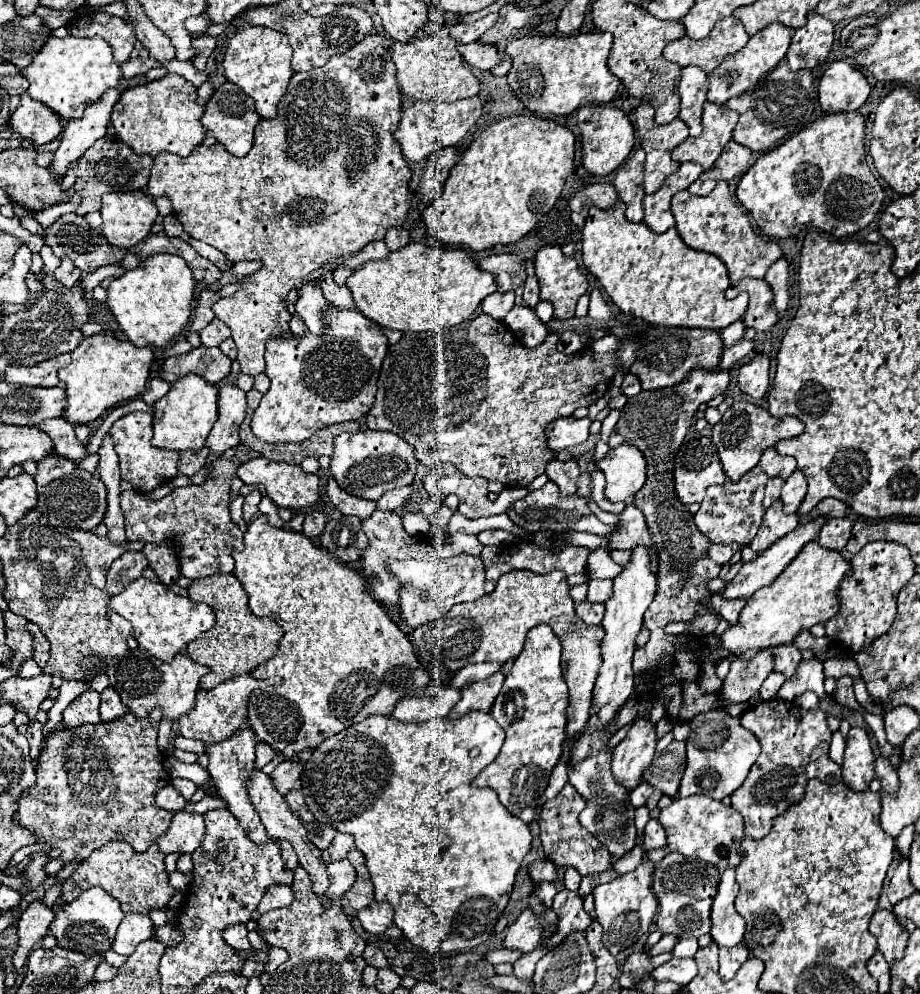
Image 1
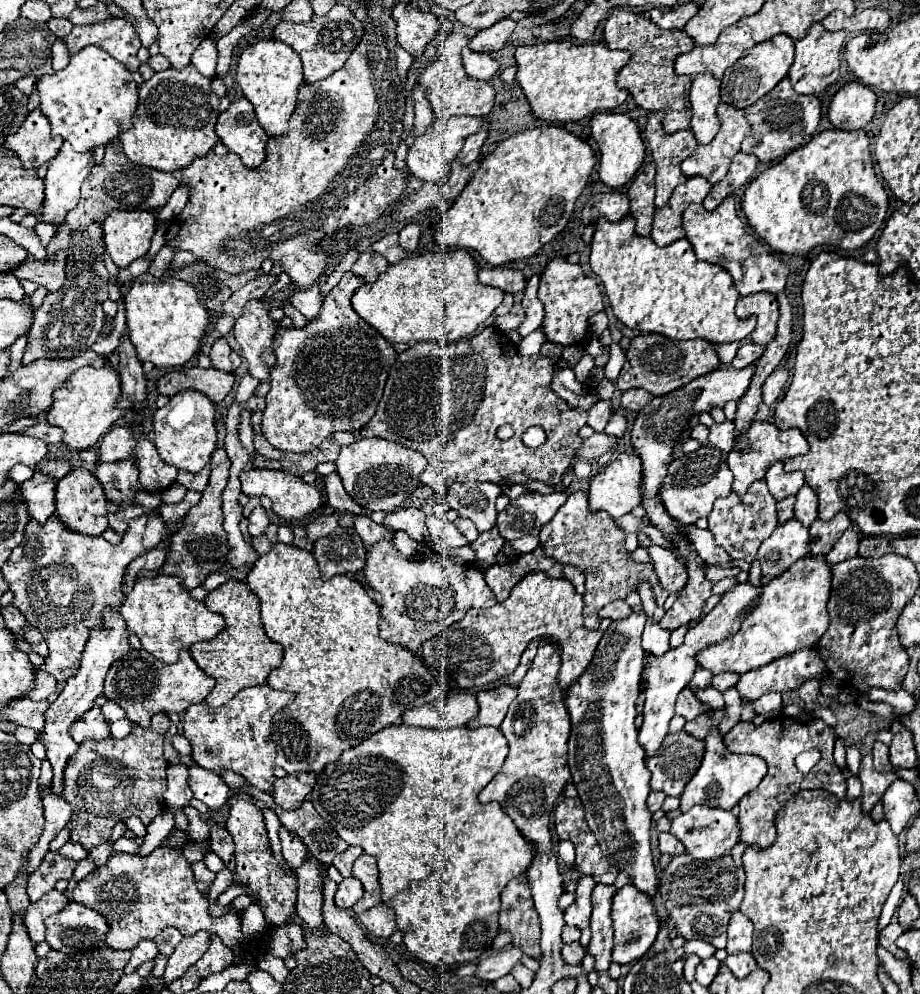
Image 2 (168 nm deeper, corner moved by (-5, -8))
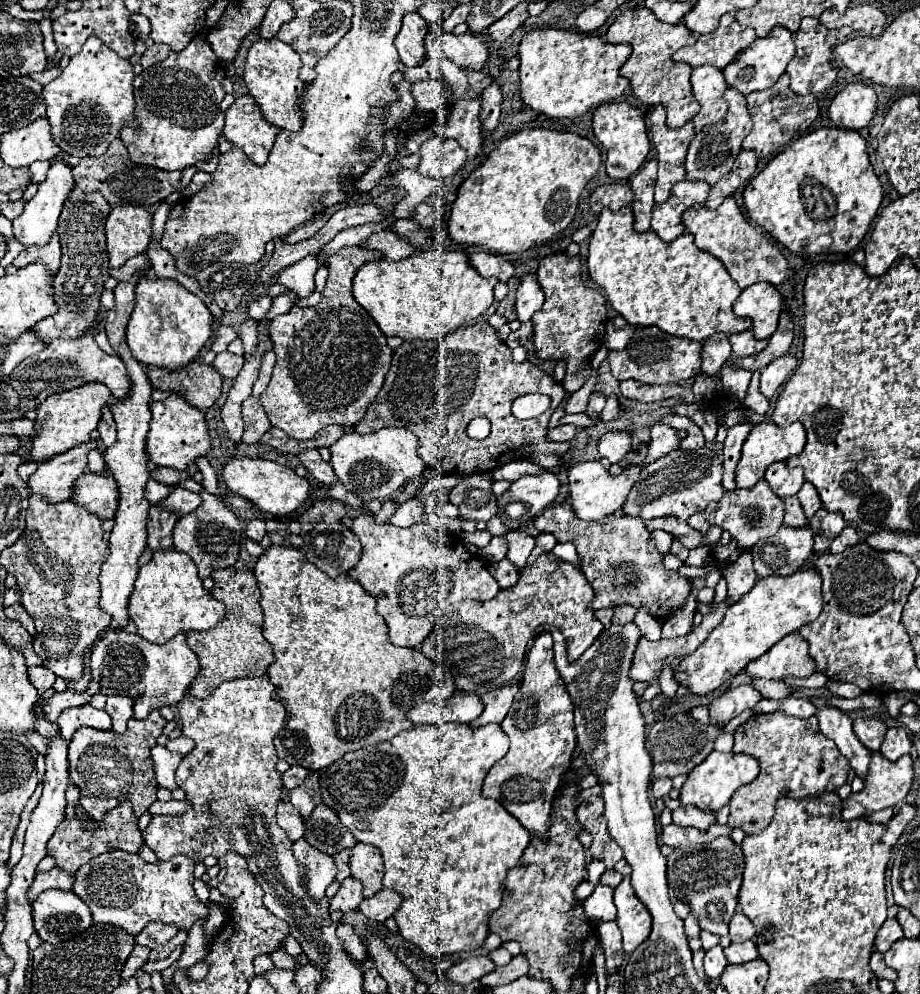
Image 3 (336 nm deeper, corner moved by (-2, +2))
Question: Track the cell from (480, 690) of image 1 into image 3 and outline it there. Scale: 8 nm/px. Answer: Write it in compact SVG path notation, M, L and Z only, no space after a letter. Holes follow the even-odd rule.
M511 684L507 688L499 688L499 690L491 690L487 694L481 696L483 704L485 704L485 710L483 714L473 722L473 726L483 726L483 724L489 724L489 722L495 722L495 724L501 724L511 708L511 702L515 698L515 694L519 692L519 684Z

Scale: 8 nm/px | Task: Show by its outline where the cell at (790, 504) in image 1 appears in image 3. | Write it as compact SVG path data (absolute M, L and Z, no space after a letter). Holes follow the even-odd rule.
M809 482L803 484L803 488L797 492L797 498L799 498L799 502L801 502L803 512L805 512L807 518L811 518L811 516L823 506L823 504L821 504L821 498L819 498L819 494L817 494L817 490L815 490L813 484L809 484Z

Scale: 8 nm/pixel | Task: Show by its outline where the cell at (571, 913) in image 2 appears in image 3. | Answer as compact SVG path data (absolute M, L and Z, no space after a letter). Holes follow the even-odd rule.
M593 860L593 862L587 866L587 880L597 886L603 872L605 872L605 864L603 864L601 860Z

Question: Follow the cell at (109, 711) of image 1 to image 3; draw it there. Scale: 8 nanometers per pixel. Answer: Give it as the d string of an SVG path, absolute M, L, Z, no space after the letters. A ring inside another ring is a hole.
M109 696L105 712L113 720L113 732L123 734L127 730L127 720L133 716L133 700L129 696Z

